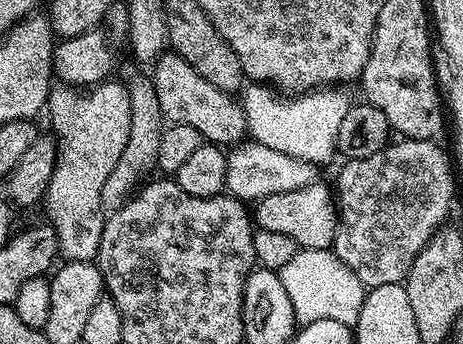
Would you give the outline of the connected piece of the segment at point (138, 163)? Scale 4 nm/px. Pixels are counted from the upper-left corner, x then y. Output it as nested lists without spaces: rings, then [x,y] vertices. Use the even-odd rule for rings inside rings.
[[[137,75],[126,78],[126,87],[131,97],[131,134],[123,147],[122,156],[114,169],[103,181],[100,203],[103,211],[112,213],[132,198],[132,195],[154,174],[157,168],[160,142],[165,128],[164,115],[159,109],[158,94],[155,93],[150,76]]]

